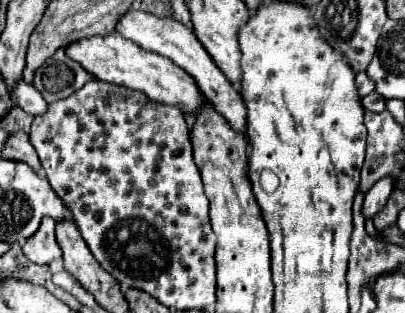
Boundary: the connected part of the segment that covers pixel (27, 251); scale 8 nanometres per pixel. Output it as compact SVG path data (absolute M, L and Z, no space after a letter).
M44 217L38 231L32 237L28 237L26 243L22 245L24 255L32 263L46 265L46 263L62 257L60 245L56 243L56 237L54 237L54 227L56 227L56 221L52 221L50 217Z

